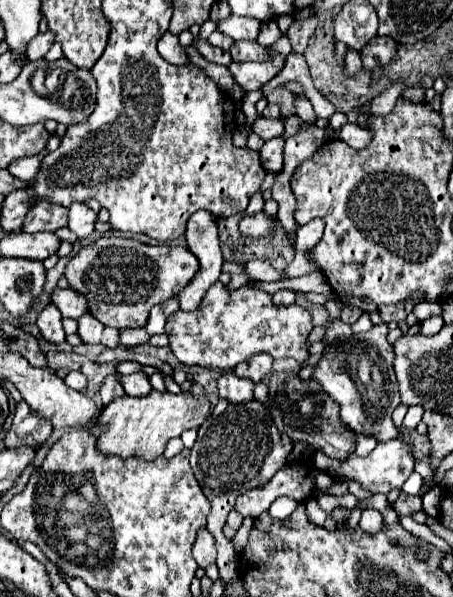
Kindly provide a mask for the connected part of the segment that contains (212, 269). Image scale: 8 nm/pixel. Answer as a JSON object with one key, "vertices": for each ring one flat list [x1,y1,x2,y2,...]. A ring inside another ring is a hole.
{"vertices":[[196,211,190,217,186,226,188,249,198,257,200,269,192,279,190,285,180,291,180,309,196,311,204,293,210,289,212,283,220,277,222,267,222,251,218,241,218,225,212,219,210,211]]}

